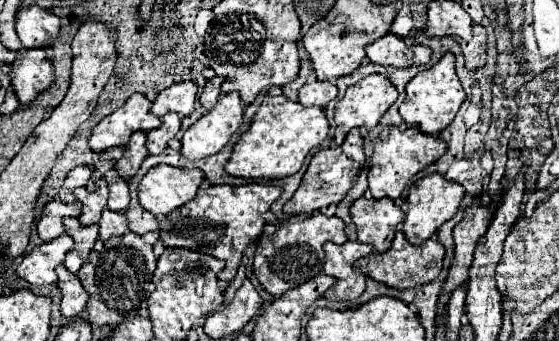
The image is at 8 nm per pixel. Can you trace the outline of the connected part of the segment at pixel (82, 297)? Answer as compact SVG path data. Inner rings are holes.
M64 265L56 267L56 273L58 273L58 287L62 291L62 305L60 305L60 313L64 317L76 317L80 315L80 311L84 311L90 295L86 293L86 289L82 287L80 279L70 273Z

